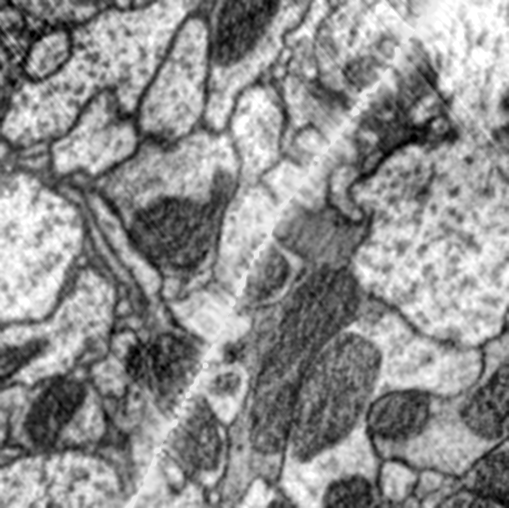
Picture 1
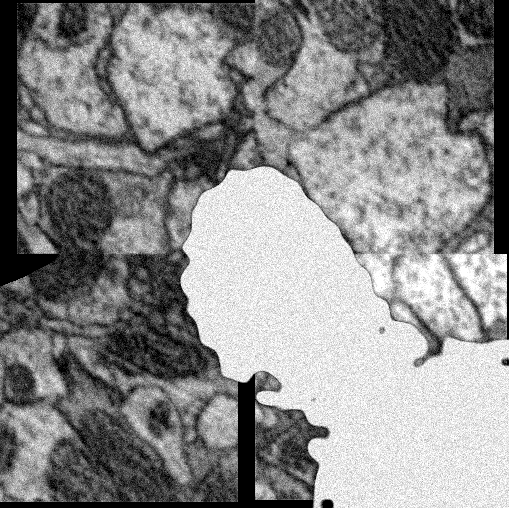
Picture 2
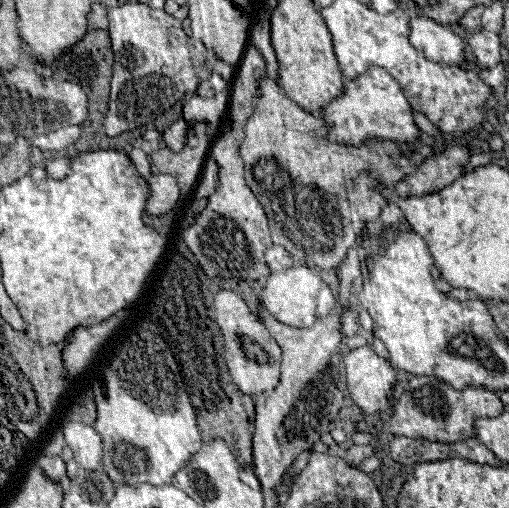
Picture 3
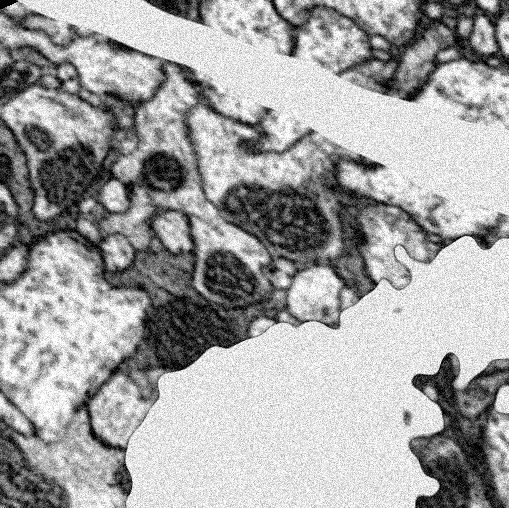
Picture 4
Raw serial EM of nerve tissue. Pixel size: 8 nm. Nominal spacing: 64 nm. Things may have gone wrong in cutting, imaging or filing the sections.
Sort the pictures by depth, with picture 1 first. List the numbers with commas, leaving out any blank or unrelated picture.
1, 2, 3, 4

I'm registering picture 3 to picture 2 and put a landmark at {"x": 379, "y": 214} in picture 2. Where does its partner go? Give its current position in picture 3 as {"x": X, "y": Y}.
{"x": 38, "y": 227}

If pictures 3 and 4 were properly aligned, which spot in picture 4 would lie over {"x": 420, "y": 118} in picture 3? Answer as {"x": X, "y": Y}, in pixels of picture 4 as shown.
{"x": 377, "y": 42}

